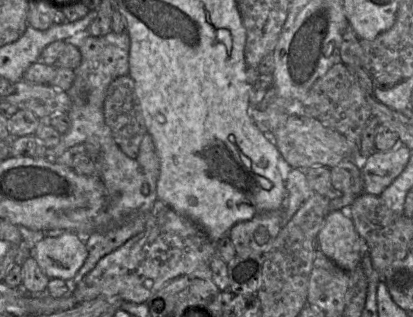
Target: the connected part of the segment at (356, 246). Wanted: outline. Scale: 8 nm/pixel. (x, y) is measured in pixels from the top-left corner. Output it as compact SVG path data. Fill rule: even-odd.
M347 212L328 213L316 244L319 251L346 272L354 270L366 255L366 244Z

